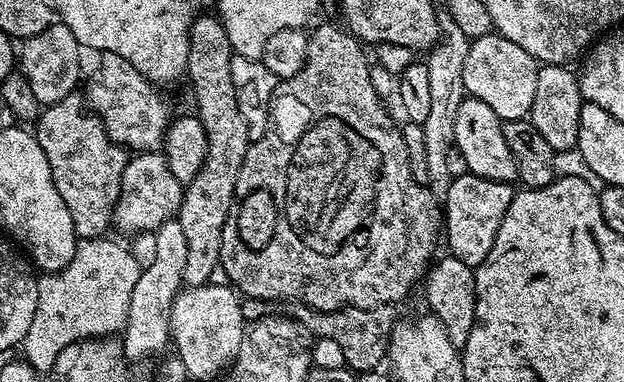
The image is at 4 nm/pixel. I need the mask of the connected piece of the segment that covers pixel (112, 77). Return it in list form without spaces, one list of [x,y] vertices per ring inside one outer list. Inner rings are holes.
[[[108,53],[100,56],[101,64],[93,71],[93,76],[83,83],[83,98],[88,110],[101,120],[111,141],[133,153],[157,151],[165,142],[165,131],[171,122],[169,107],[160,95],[158,84],[152,83],[131,61]]]

